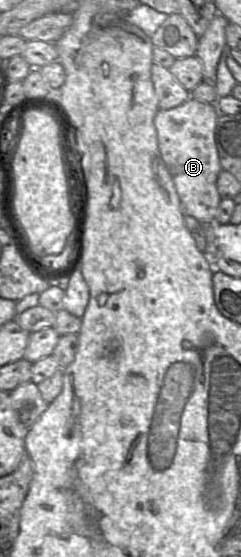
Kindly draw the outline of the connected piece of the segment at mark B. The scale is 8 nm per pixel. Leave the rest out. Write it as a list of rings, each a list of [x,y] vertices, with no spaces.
[[[190,97],[177,107],[159,109],[154,117],[161,157],[174,181],[184,215],[190,215],[202,224],[216,222],[221,201],[217,178],[222,166],[215,142],[219,114],[216,104]]]

